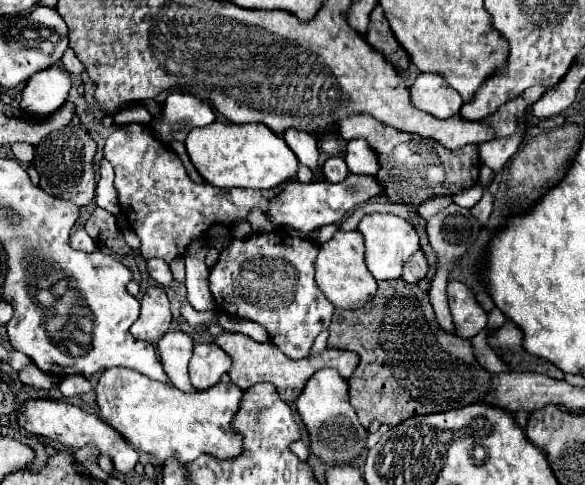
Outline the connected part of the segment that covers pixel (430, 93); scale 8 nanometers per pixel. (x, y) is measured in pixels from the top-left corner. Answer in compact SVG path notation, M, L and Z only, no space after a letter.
M421 74L411 86L411 98L415 108L435 118L451 118L459 114L463 106L459 92L451 88L441 74Z

